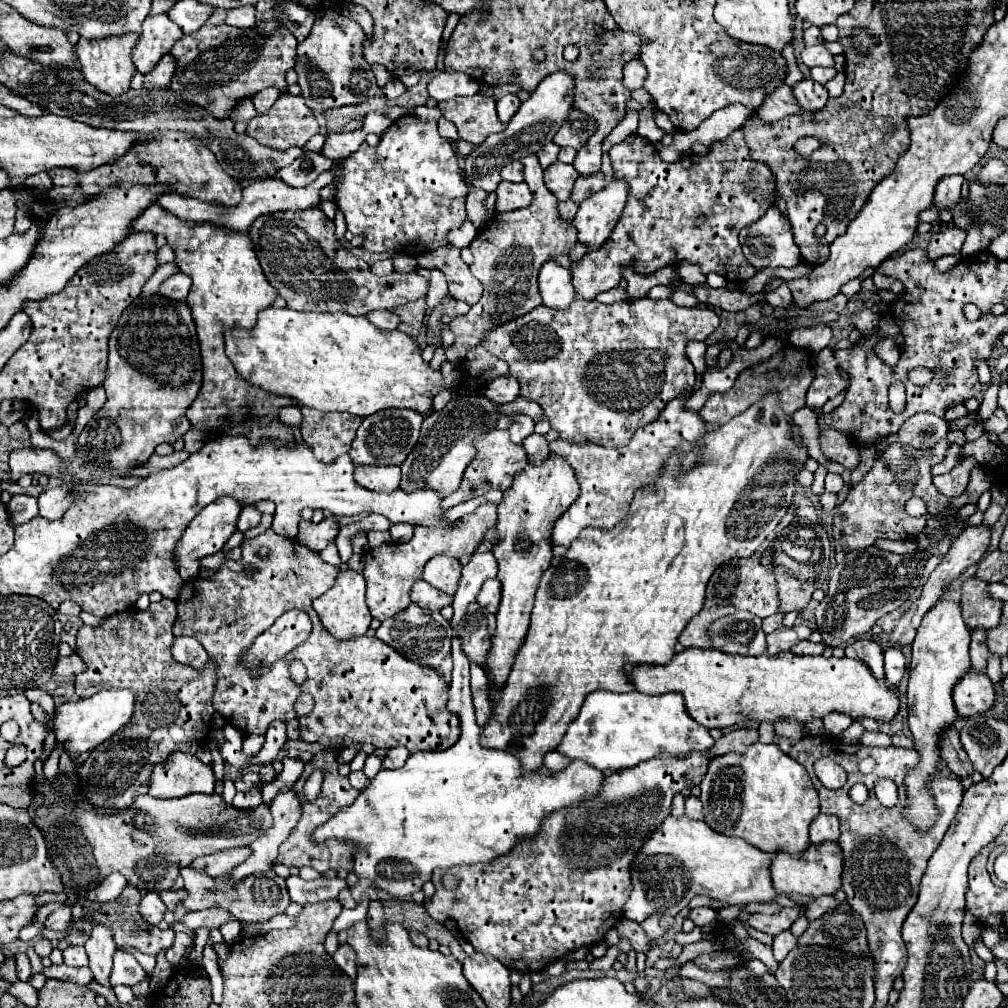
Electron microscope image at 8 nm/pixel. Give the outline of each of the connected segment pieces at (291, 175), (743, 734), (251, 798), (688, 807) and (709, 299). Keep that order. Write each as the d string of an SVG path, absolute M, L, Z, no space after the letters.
M305 152L303 158L295 160L291 166L285 166L277 170L275 178L283 180L289 186L307 186L311 184L321 172L329 170L333 166L333 160L325 158L317 152Z
M737 728L731 730L727 734L723 734L713 746L711 746L711 754L713 756L721 756L727 752L745 752L745 748L753 742L759 740L759 732L755 728Z
M261 786L253 788L249 792L237 792L235 798L233 798L233 806L241 808L241 810L251 810L251 808L259 806L261 802L263 802L261 800Z
M689 796L685 800L685 814L689 818L695 818L695 820L703 818L703 806L701 806L701 800L697 796Z
M691 286L693 296L699 302L705 302L709 306L721 308L721 310L743 310L759 300L767 300L765 294L745 294L745 292L733 292L729 288L711 288L711 286Z

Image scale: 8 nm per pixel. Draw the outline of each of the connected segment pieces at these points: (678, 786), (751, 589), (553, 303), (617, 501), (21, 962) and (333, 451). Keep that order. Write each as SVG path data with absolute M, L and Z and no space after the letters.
M709 750L691 752L687 756L661 756L645 760L635 768L609 774L605 778L605 792L601 790L593 802L573 806L569 814L553 814L553 818L545 818L545 826L541 826L541 834L537 834L533 842L517 846L517 850L511 850L505 858L497 858L493 866L449 868L451 874L461 878L457 890L443 888L441 876L445 870L437 868L431 876L437 890L423 902L427 914L437 922L453 918L457 922L457 930L473 944L475 952L489 954L509 970L523 974L543 970L553 960L559 960L581 946L589 948L603 942L605 932L615 928L623 918L621 910L631 894L629 866L633 862L633 854L637 854L641 842L649 836L649 830L653 830L653 826L671 812L669 806L673 796L683 788L701 784L711 762L709 756Z
M763 544L753 556L749 556L749 558L733 558L733 560L721 564L713 572L713 576L711 576L711 580L707 584L707 598L705 598L703 610L697 616L691 618L691 622L685 626L685 630L679 636L679 642L685 648L691 648L691 646L707 648L707 646L711 646L711 640L707 638L707 628L717 618L733 614L735 610L751 610L759 618L767 618L767 616L771 616L771 614L775 614L779 610L779 594L777 594L775 576L765 566L761 566L761 562L759 562L764 549L766 547Z
M545 262L539 270L539 294L543 304L549 308L565 308L575 300L575 288L571 284L571 274L567 268Z
M679 398L679 400L669 402L655 422L639 428L629 440L629 444L625 444L623 448L611 450L593 442L571 444L561 438L551 442L549 444L551 452L561 454L569 460L581 484L579 498L555 520L553 530L551 530L551 542L569 548L571 542L577 540L581 530L587 526L613 528L621 518L627 516L635 490L639 490L641 486L645 486L649 480L653 480L659 474L665 458L673 450L677 450L677 446L683 440L691 444L699 444L699 438L703 432L705 432L705 422L695 412L685 410L683 400Z
M25 952L17 954L15 956L15 962L17 962L17 976L19 976L19 980L25 980L27 982L31 978L31 966L29 966L27 954Z
M301 408L301 436L323 462L331 462L339 454L349 452L355 432L361 424L359 416L349 412L317 412L313 408Z

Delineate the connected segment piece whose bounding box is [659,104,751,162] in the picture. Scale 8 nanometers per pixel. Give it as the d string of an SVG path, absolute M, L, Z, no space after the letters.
M741 104L721 108L713 116L709 116L697 130L693 130L693 132L677 132L673 136L673 146L663 148L659 152L659 156L665 162L675 162L677 158L681 158L681 152L691 148L693 144L711 146L713 142L723 142L723 138L727 140L735 130L739 130L743 126L743 122L747 120L749 114L751 112Z

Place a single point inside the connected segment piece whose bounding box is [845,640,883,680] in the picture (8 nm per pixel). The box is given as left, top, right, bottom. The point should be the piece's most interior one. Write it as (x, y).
(867, 651)

